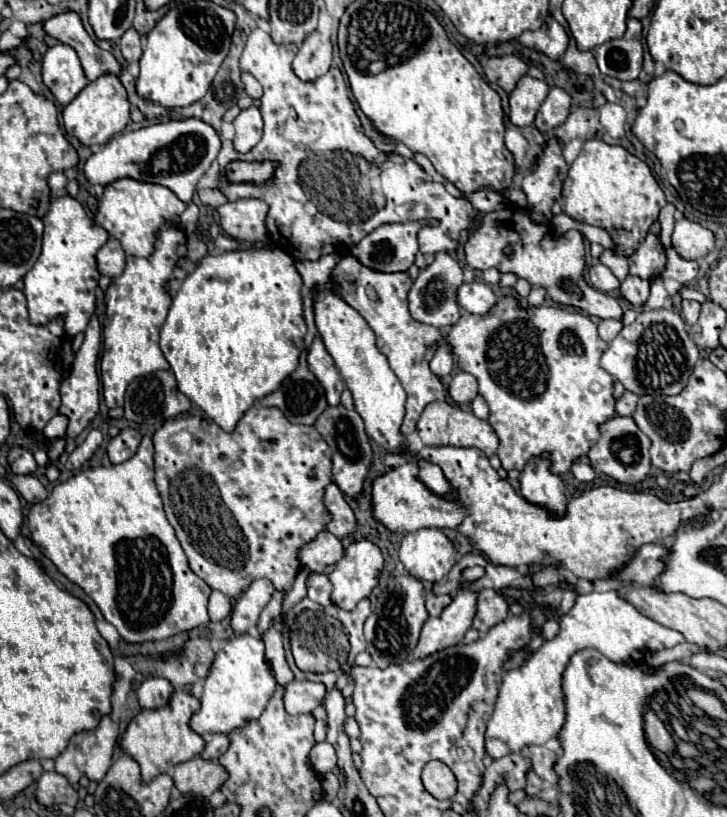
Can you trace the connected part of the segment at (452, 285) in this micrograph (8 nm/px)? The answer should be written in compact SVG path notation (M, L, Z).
M438 253L434 263L428 265L424 271L420 271L418 279L414 281L410 289L410 313L416 321L434 325L438 329L450 327L460 319L458 311L458 301L456 301L456 289L462 285L462 269L460 265L448 255L448 253Z

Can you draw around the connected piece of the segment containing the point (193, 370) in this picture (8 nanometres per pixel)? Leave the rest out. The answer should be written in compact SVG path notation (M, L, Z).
M246 249L204 257L176 293L160 331L160 349L170 363L178 389L196 403L222 431L232 433L242 413L258 399L274 393L298 367L304 349L306 323L302 315L302 277L282 249Z

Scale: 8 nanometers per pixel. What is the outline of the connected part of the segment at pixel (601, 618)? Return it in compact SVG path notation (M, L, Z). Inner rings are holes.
M604 579L587 581L586 595L578 595L576 605L568 615L562 617L560 633L552 641L544 641L544 645L536 653L532 653L520 669L506 673L500 685L494 715L488 721L486 731L486 751L492 759L504 757L508 753L521 755L527 745L545 746L549 752L560 757L562 747L558 733L566 721L562 673L576 651L592 647L614 663L634 665L642 661L648 651L660 651L684 643L682 633L640 615L640 611L632 603L618 597L616 589L605 591L602 581Z

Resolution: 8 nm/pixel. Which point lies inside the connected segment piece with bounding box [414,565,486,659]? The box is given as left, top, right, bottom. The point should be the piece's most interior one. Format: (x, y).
(438, 633)

